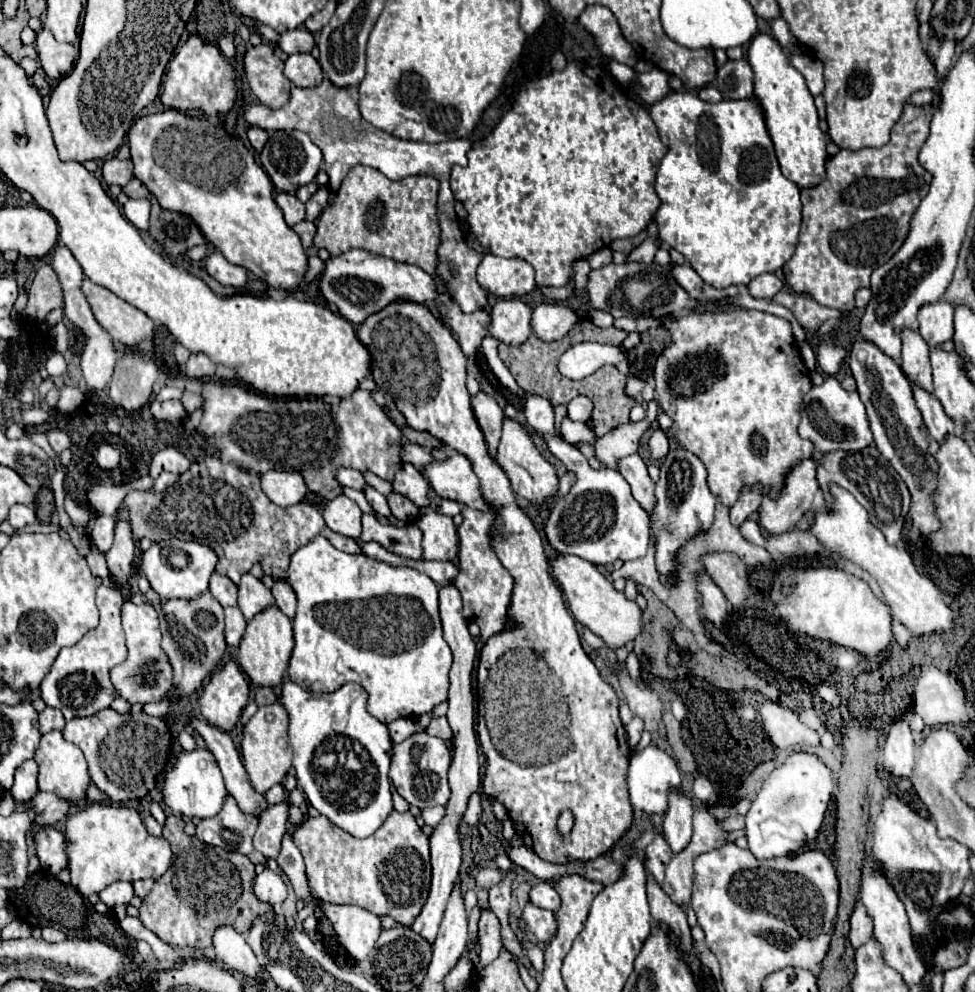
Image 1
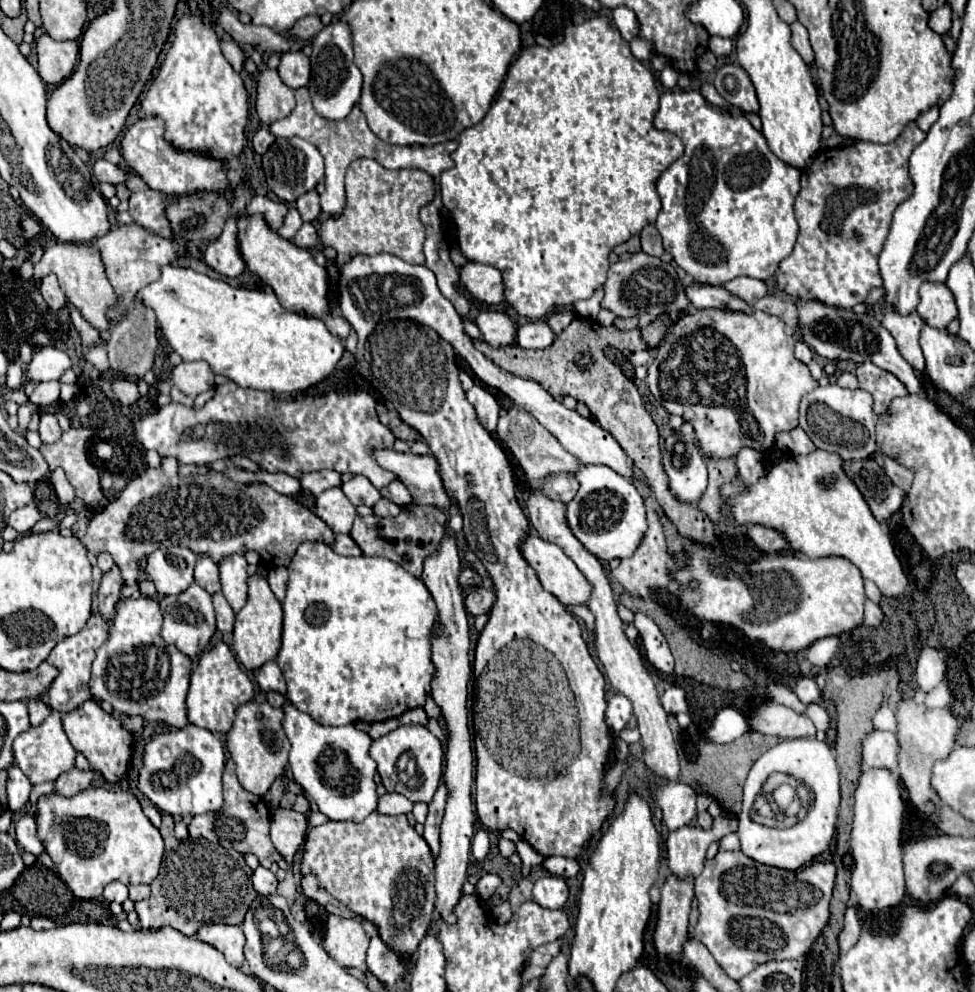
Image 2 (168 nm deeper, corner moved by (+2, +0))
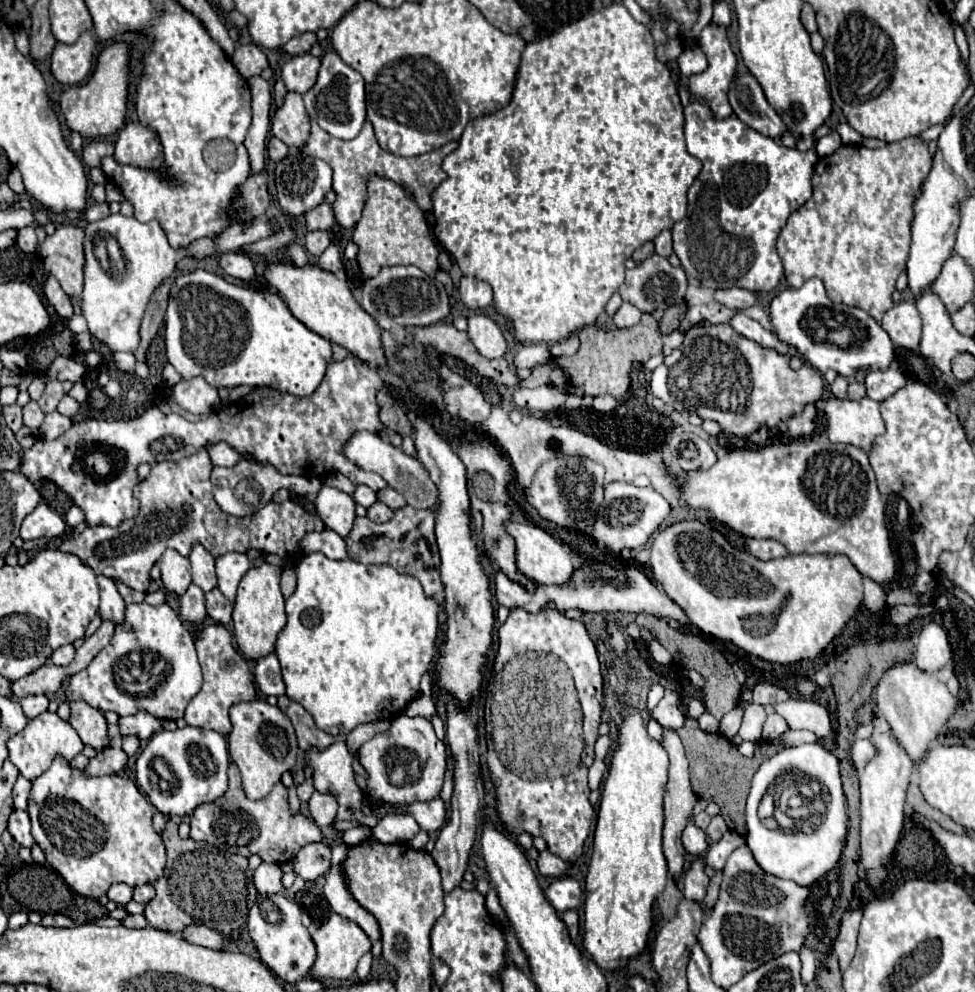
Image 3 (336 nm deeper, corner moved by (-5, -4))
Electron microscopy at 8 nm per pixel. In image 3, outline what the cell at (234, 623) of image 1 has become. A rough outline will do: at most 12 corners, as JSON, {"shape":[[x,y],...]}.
{"shape":[[212,589],[206,595],[208,615],[214,623],[232,623],[232,603]]}

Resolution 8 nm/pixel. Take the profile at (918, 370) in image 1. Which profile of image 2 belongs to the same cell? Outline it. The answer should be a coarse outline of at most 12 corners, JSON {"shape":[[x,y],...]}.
{"shape":[[885,309],[881,325],[915,371],[925,371],[917,311]]}

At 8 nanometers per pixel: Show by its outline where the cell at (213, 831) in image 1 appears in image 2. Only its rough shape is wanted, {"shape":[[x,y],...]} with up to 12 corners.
{"shape":[[225,763],[219,811],[195,815],[191,837],[263,867],[281,859],[269,839],[269,807]]}

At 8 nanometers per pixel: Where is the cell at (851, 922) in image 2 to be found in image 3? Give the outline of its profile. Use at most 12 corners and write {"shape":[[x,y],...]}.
{"shape":[[862,911],[842,917],[834,953],[846,969],[856,953]]}

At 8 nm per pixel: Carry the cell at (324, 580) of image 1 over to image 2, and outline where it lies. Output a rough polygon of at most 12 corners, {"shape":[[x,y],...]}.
{"shape":[[303,543],[277,665],[319,725],[431,695],[435,601]]}

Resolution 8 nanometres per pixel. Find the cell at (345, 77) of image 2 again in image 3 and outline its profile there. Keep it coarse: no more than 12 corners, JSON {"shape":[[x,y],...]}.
{"shape":[[338,51],[322,57],[306,111],[338,139],[366,121],[364,79]]}

